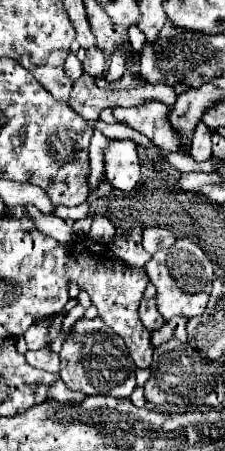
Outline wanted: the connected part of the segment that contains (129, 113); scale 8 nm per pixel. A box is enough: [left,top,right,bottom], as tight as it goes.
[114,101,190,153]

